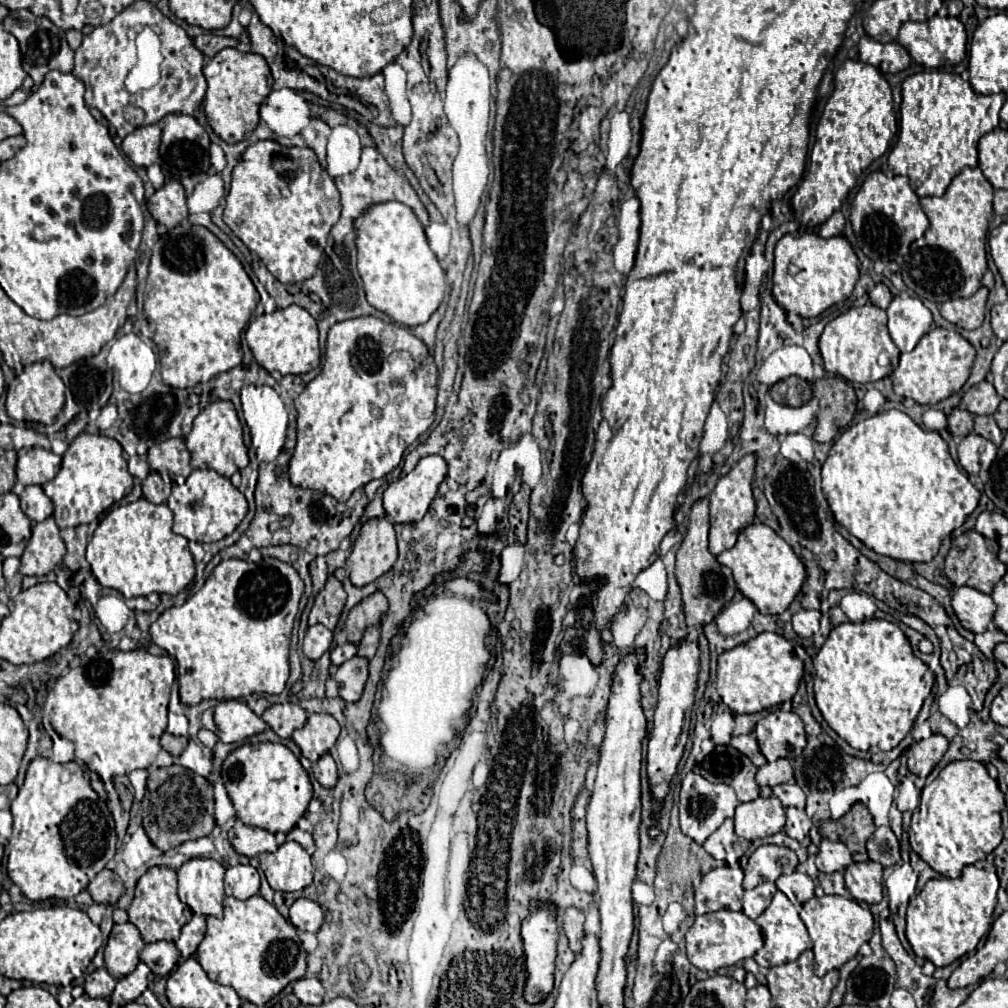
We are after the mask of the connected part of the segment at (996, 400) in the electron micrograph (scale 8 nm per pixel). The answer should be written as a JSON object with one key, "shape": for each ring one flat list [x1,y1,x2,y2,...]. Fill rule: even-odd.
{"shape":[[982,380,980,384,972,386,962,400,972,414,994,414,1000,404,1000,396,988,380]]}

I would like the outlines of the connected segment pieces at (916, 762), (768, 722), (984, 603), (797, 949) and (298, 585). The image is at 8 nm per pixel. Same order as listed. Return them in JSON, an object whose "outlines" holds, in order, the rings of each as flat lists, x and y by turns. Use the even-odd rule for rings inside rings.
{"outlines":[[[932,734,926,740,914,742,908,752,908,768,920,778,926,778,948,750,948,740,942,734]],[[784,710,768,712,756,724,754,732,758,738,760,750,768,762,774,762,778,758,794,760,802,754,806,746,804,722,794,712,784,712]],[[970,586,954,588,952,592,952,608,960,620,960,624,970,632,986,632,992,616,996,612,994,600]],[[776,892,770,906,756,918,756,924,762,928,762,934,764,934,764,946,759,950,754,960,761,966,767,967,776,966,776,964,786,964,786,962,792,962,796,960,804,950,812,948,812,940,806,932,806,926,802,922,802,918,798,916,798,910,796,906,788,900,786,894,782,892]],[[228,558,212,570,206,584,182,606,172,606,162,612,160,618,150,626,150,638,178,662,180,702,186,706,196,706,206,698,230,700,244,698,252,692,280,694,288,680,290,634,302,592,304,582,286,562,262,558,260,564,254,564]]]}

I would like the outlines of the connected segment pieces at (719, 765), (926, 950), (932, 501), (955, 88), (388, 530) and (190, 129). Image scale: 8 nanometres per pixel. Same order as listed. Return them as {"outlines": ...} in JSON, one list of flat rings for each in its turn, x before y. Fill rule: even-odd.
{"outlines":[[[716,746,700,764,700,774,710,782,724,782,736,790,740,802,750,802,758,798,758,784,754,780,756,766,748,756,732,746]],[[966,866,958,878,934,878,914,900,906,914,906,938,918,958,930,960,934,966,948,966,968,952,974,952,982,936,990,930,996,906,998,876,996,872]],[[888,410,850,426,834,442,822,464,822,490,840,526,874,552,902,562,930,562,942,540,950,536,954,528,964,524,980,498,980,492,970,484,968,476,958,470,942,436,920,428,902,410]],[[930,70,918,72,902,84,900,134,888,156,888,168,894,174,910,178,918,196,942,196,952,178,966,166,978,166,978,140,998,126,998,112,1006,96,976,94,958,74]],[[370,518,362,524,346,562,354,586,366,586,386,574,398,558,396,530,388,518]],[[168,114,164,118,162,128,162,144,160,144,160,158,162,158,162,170,172,174,172,178,182,180,186,176,204,174,210,168,210,156,208,156,208,134,206,130,196,122,194,116,186,114]]]}

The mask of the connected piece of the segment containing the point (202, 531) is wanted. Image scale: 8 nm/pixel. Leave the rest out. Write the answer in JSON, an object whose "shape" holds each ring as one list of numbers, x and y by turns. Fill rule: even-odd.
{"shape":[[192,470,192,474,186,478,184,484,174,484,172,494,168,496,168,508,174,512,174,532,182,534,188,540,194,542,216,542,224,536,232,534,236,526,244,520,248,512,246,498,240,494,238,488,232,486,232,482,224,476,220,476,214,470]]}

